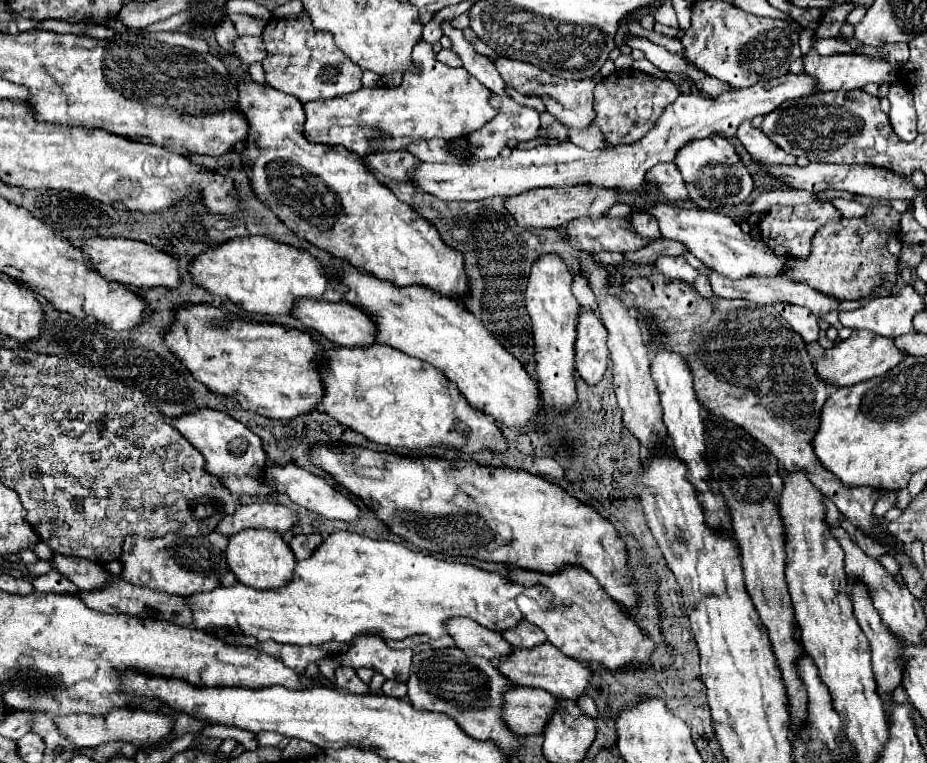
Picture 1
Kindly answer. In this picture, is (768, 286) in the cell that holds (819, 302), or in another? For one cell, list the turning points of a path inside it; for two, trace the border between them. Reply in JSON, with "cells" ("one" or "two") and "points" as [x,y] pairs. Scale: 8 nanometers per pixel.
{"cells":"one","points":[[794,290]]}

